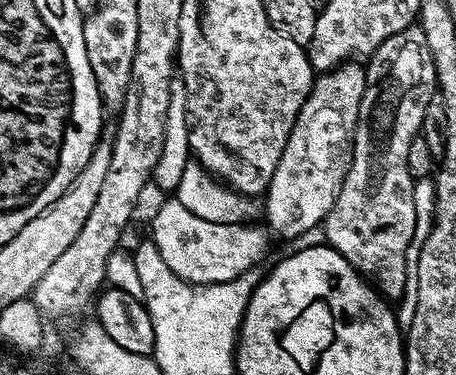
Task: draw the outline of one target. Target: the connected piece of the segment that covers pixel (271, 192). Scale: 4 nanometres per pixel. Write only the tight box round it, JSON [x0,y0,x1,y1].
[266,63,365,239]

